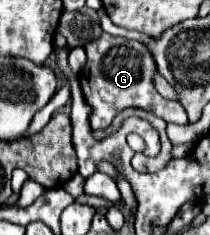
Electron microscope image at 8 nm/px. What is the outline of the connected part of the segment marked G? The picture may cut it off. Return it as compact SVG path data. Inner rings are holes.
M102 33L98 39L84 45L88 61L84 69L80 71L80 87L84 93L86 103L90 105L90 127L104 129L112 123L114 115L126 107L142 107L154 111L158 117L162 117L166 123L188 123L186 111L178 101L164 99L152 83L152 77L156 73L156 65L148 49L138 41L128 41L124 37L112 37L108 33Z

